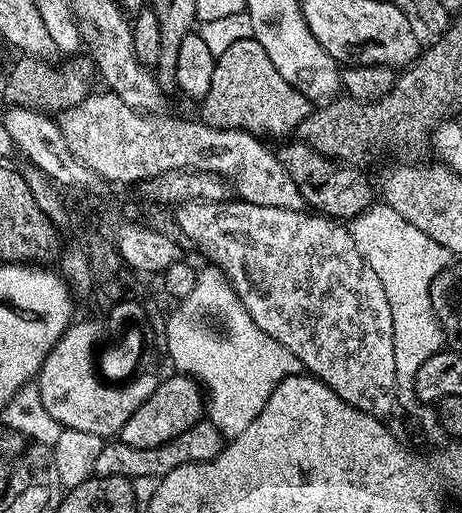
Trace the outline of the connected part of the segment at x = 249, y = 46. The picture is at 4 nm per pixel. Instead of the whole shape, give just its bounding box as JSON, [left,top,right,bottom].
[201,38,313,135]

